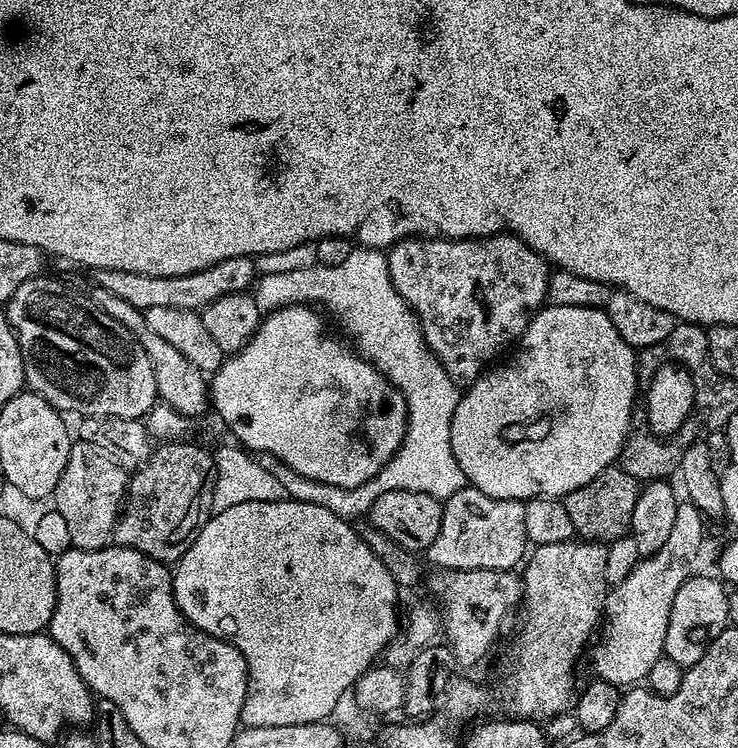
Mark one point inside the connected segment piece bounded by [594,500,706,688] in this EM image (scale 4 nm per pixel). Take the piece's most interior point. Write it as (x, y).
(636, 615)

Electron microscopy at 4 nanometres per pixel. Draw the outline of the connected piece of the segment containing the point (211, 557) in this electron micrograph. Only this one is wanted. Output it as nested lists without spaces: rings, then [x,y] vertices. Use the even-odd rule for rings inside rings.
[[[294,499],[279,500],[278,502],[242,502],[242,506],[230,506],[230,510],[222,510],[221,512],[209,515],[208,520],[202,526],[202,530],[196,535],[196,540],[180,555],[180,559],[175,561],[174,571],[172,572],[172,589],[174,590],[174,598],[176,604],[180,607],[180,613],[188,620],[188,622],[198,630],[202,630],[206,634],[210,634],[219,640],[233,644],[242,654],[242,658],[246,660],[248,667],[248,689],[246,690],[246,698],[242,706],[241,721],[249,728],[257,728],[258,726],[294,726],[295,724],[319,724],[327,721],[328,716],[336,708],[336,703],[351,689],[356,683],[356,679],[363,674],[365,670],[373,667],[377,663],[376,660],[381,659],[382,653],[387,649],[388,645],[396,639],[398,635],[398,620],[396,624],[396,592],[398,585],[394,578],[390,576],[386,568],[379,560],[378,556],[371,549],[369,541],[359,536],[354,529],[351,528],[349,521],[345,517],[338,514],[330,514],[330,510],[325,510],[322,506],[314,506],[310,502],[298,502]]]

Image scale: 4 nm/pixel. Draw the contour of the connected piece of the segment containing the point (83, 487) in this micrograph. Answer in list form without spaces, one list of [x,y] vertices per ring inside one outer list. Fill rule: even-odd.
[[[73,443],[66,470],[62,470],[62,478],[58,478],[54,493],[54,511],[62,514],[66,521],[72,547],[94,550],[105,547],[112,540],[112,531],[122,515],[129,479],[129,473],[109,456],[102,455],[89,444]]]

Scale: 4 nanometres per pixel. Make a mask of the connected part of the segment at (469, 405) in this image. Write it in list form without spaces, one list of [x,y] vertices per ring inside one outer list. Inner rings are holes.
[[[549,303],[532,317],[531,322],[526,326],[526,330],[515,345],[514,351],[516,353],[513,354],[509,364],[497,363],[496,369],[493,367],[491,370],[485,371],[478,379],[473,380],[463,389],[450,426],[450,446],[454,450],[454,458],[458,462],[458,466],[464,468],[465,477],[469,481],[528,480],[527,495],[529,497],[542,495],[563,498],[569,492],[586,486],[594,478],[598,478],[598,474],[602,474],[619,461],[624,441],[630,435],[628,427],[632,424],[632,399],[636,396],[637,349],[629,346],[622,338],[622,334],[618,334],[618,330],[614,330],[614,322],[610,322],[605,309]]]

